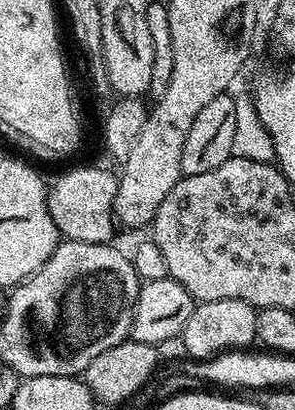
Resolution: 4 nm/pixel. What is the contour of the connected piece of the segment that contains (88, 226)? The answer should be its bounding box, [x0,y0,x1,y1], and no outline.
[46,165,117,244]

